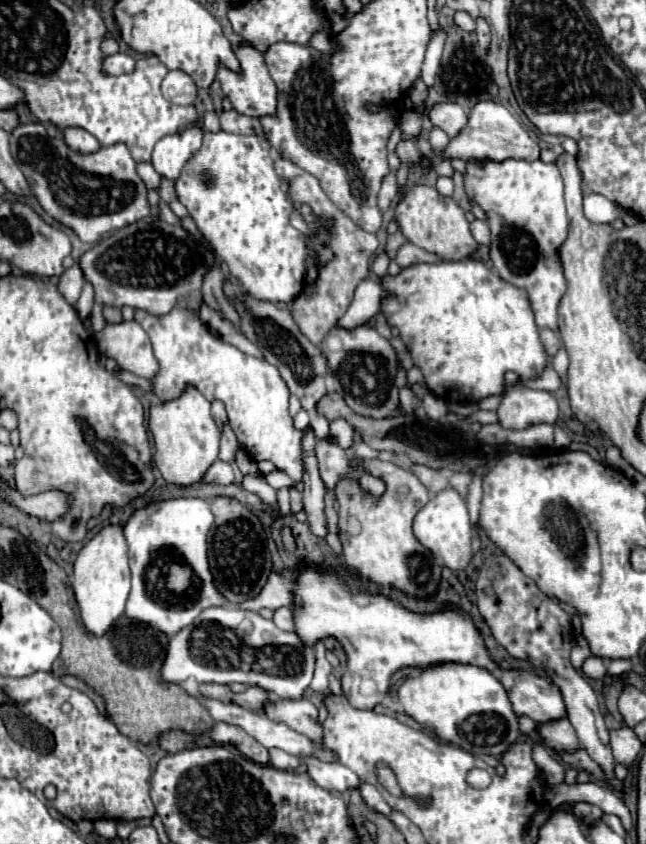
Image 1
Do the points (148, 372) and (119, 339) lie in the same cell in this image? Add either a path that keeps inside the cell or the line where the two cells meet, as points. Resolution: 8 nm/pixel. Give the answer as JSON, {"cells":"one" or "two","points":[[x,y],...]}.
{"cells":"one","points":[[131,359]]}

